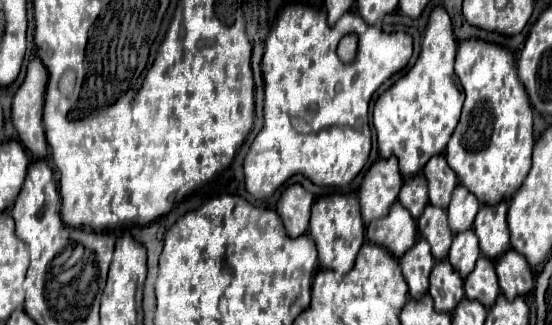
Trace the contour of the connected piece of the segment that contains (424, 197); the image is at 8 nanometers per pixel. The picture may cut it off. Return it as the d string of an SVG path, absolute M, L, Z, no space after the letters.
M424 174L420 176L414 176L412 180L406 180L402 184L402 190L400 190L400 196L398 196L398 202L410 210L412 218L420 218L426 204L428 204L428 184L426 184L426 178Z

